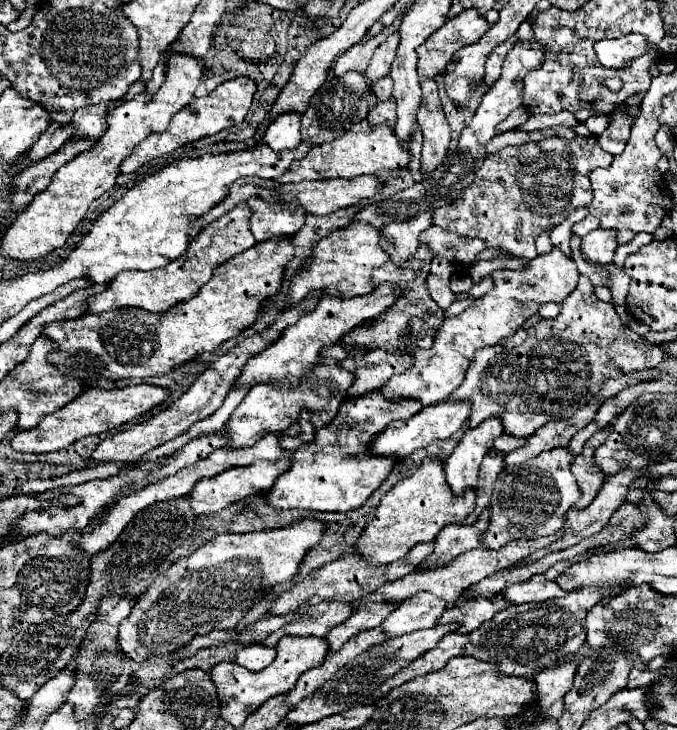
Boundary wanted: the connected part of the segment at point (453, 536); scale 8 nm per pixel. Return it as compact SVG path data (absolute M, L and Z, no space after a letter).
M487 507L479 513L473 525L459 525L459 523L447 525L447 529L443 529L435 539L435 551L431 555L431 561L435 561L435 565L423 565L423 569L441 567L445 563L451 563L457 555L479 547L481 535L487 529L489 519L491 519L491 509Z

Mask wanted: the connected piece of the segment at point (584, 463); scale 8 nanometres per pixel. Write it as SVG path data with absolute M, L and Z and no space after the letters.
M607 425L607 427L601 429L601 431L597 431L597 433L587 441L587 445L585 445L583 451L581 451L581 455L577 455L575 461L573 461L573 465L571 465L571 473L575 475L575 479L577 479L577 483L579 483L579 487L581 487L581 493L583 493L581 499L575 503L575 509L587 507L587 505L597 497L597 493L599 493L603 481L605 481L601 469L599 469L599 467L595 465L595 461L593 461L593 455L595 455L595 449L601 447L601 445L607 441L607 437L609 437L611 431L613 431L611 425Z

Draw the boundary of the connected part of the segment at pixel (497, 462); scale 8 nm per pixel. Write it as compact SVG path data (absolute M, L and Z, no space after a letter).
M487 453L483 463L481 463L481 469L479 469L479 481L477 481L477 507L475 507L475 513L467 517L467 521L475 521L477 513L489 505L491 501L491 491L493 491L493 483L495 483L495 477L501 473L503 469L503 455L497 453L497 455L491 455Z

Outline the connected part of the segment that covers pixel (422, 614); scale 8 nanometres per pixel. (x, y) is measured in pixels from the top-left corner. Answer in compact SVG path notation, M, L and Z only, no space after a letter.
M419 591L419 593L411 595L407 601L403 601L399 605L399 609L395 609L395 613L391 613L383 621L381 627L385 629L389 639L399 637L403 633L417 631L417 629L429 629L429 627L437 625L445 607L447 607L447 603L441 597Z

